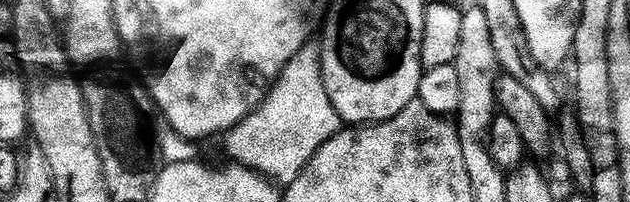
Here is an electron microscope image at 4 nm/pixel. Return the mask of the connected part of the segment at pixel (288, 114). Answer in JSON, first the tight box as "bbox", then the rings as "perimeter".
{"bbox":[221,41,342,186],"perimeter":[[[315,41],[301,46],[266,91],[258,105],[221,137],[225,154],[235,165],[257,170],[280,186],[291,183],[316,148],[342,128],[322,80],[321,47]]]}

